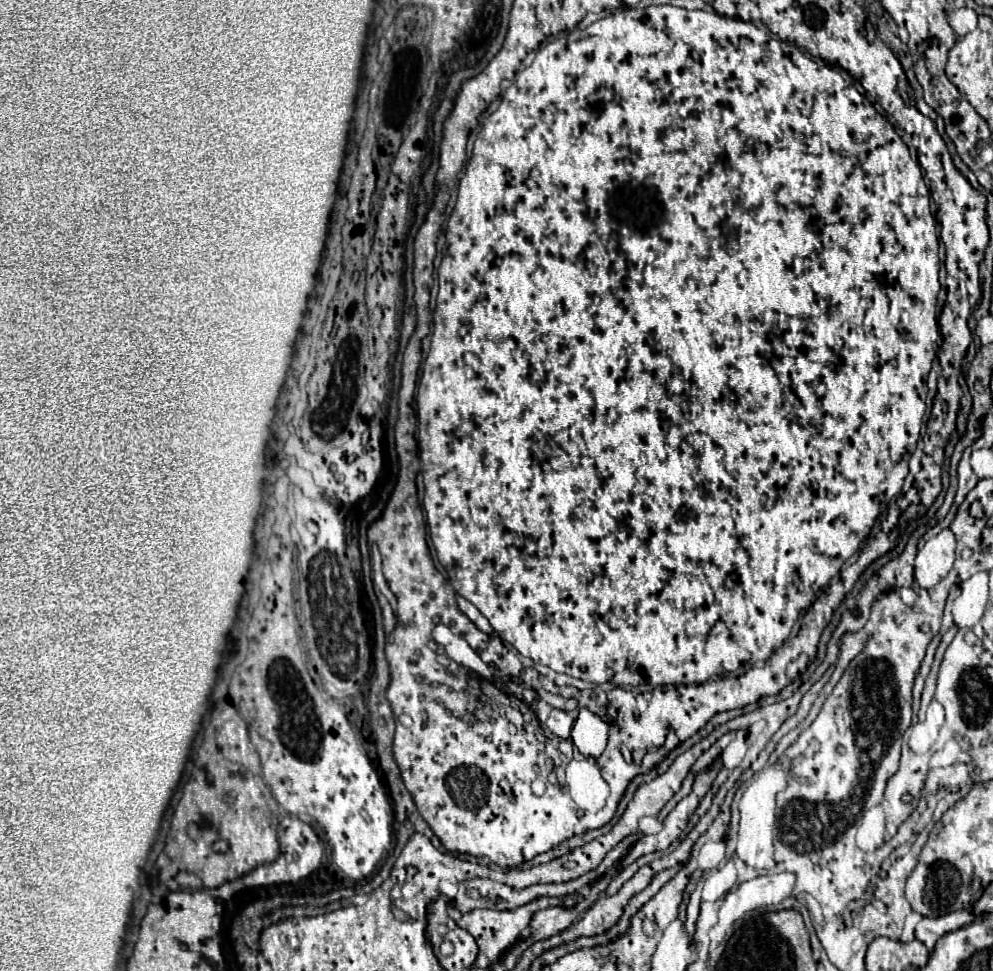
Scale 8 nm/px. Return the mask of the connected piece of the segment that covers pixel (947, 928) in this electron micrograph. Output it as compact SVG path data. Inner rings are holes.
M959 910L959 912L951 912L947 916L941 918L923 918L917 926L915 926L915 938L919 942L923 942L927 946L929 952L933 952L937 940L953 930L959 930L963 926L967 926L971 920L975 920L971 910Z

